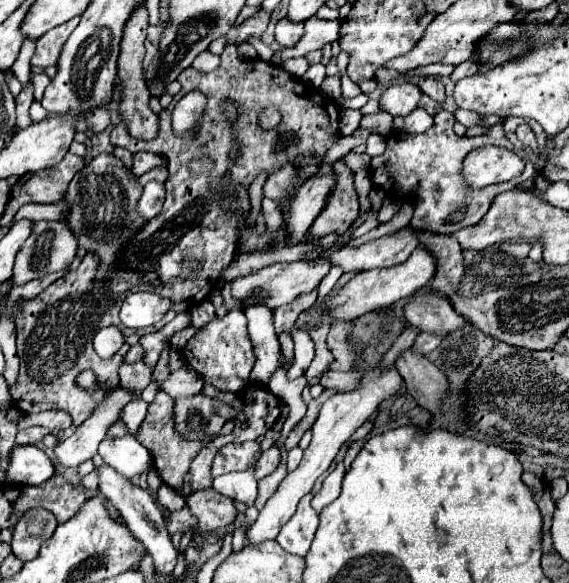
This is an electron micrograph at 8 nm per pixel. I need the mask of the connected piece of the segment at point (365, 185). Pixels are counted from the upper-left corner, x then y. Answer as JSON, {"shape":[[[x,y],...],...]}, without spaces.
{"shape":[[[361,169],[354,174],[354,184],[359,196],[360,214],[372,208],[368,199],[368,193],[373,186],[370,178],[369,171],[365,169]]]}

